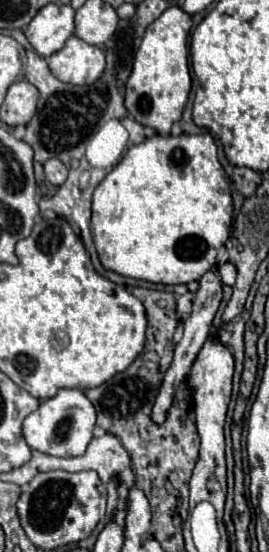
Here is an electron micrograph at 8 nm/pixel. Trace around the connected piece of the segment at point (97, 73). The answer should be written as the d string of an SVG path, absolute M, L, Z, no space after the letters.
M78 36L68 38L62 50L48 58L52 74L66 84L94 84L104 72L104 50L100 46L86 44Z

